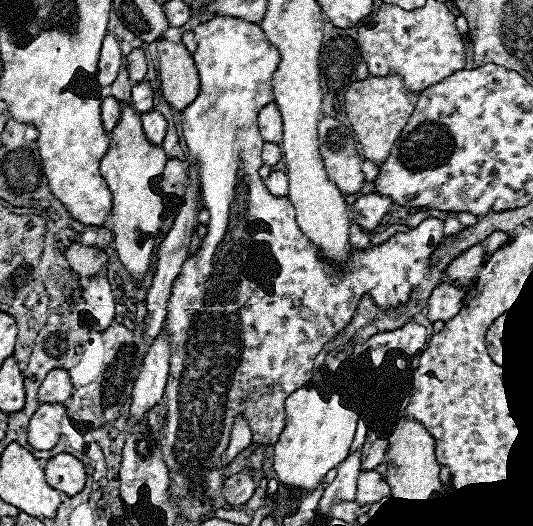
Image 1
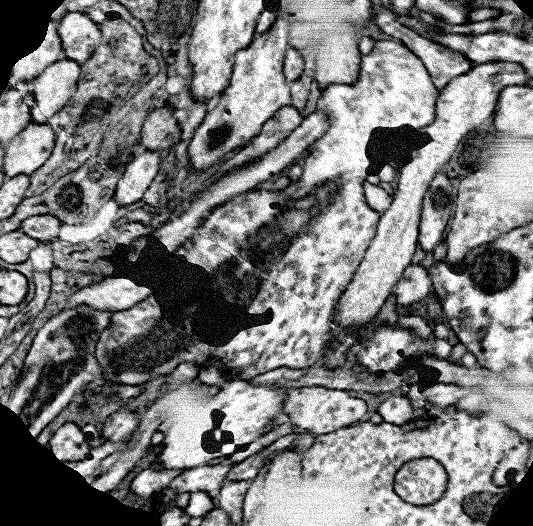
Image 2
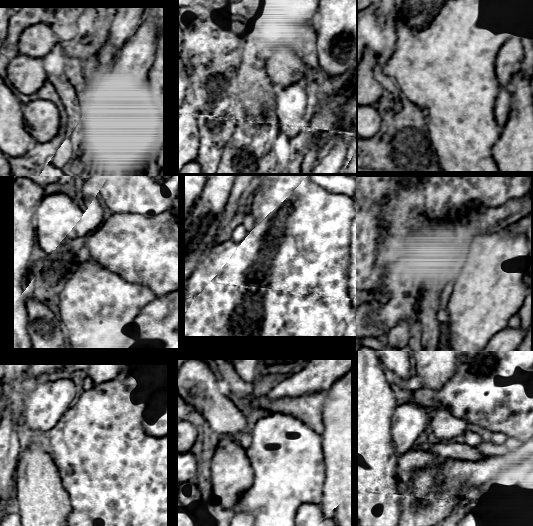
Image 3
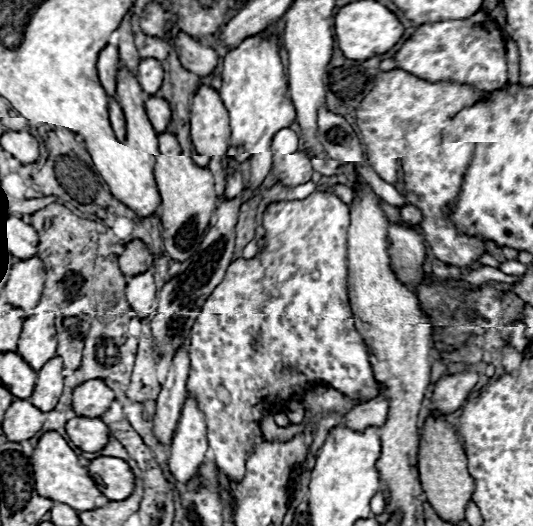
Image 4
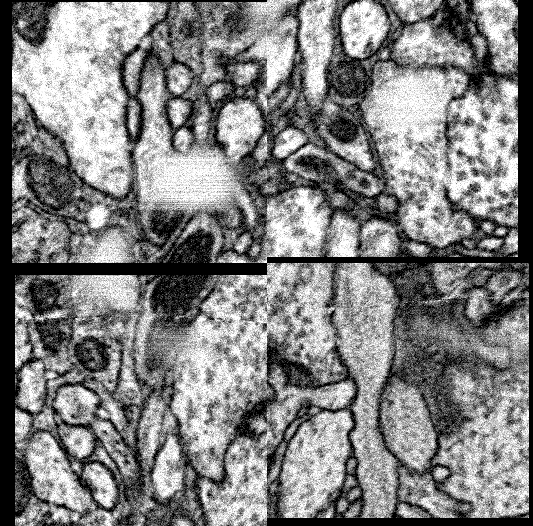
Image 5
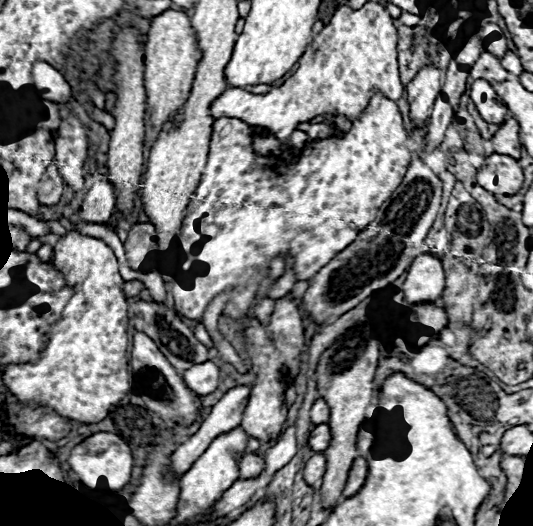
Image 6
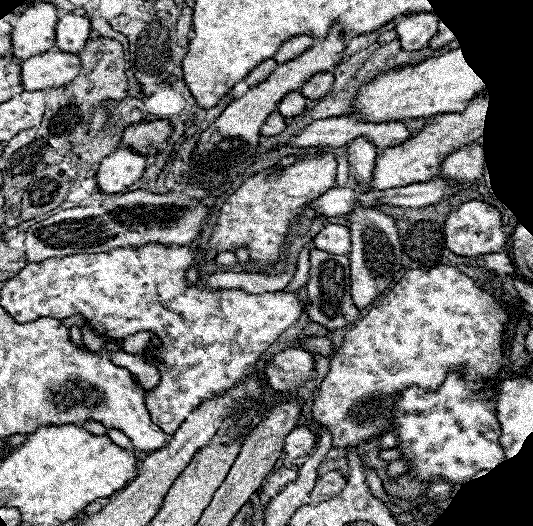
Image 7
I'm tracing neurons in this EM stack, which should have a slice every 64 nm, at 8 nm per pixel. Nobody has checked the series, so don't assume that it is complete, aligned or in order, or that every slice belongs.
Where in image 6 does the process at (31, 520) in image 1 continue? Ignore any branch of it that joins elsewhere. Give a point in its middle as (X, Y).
(527, 80)

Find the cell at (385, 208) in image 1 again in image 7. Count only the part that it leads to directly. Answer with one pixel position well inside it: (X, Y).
(289, 370)

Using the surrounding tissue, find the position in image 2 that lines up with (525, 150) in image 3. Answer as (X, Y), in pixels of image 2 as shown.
(263, 65)

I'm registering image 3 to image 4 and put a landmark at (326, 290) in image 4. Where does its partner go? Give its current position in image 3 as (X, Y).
(327, 272)

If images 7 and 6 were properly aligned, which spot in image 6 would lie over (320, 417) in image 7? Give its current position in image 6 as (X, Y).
(99, 235)

